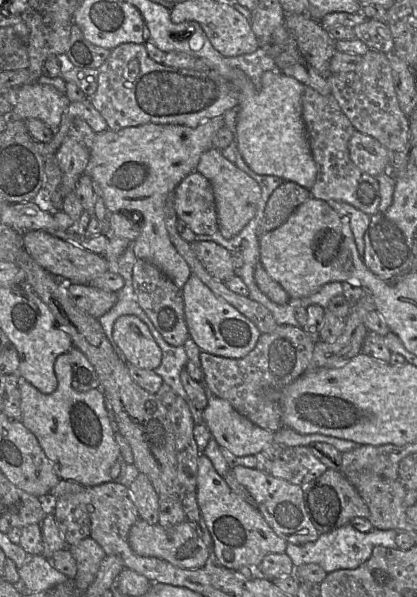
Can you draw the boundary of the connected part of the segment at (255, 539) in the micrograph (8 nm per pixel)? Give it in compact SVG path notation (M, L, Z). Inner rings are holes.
M204 454L198 459L197 502L212 537L212 552L221 566L233 571L242 566L259 567L266 555L286 552L288 542L273 531L256 506L231 490Z

